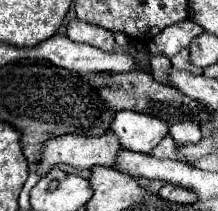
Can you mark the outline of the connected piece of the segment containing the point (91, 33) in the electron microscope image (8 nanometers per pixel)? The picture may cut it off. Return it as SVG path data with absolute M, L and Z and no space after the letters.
M78 18L70 20L68 22L68 30L66 34L74 40L74 42L84 42L84 44L92 44L92 46L98 46L98 48L104 48L104 50L114 50L116 48L116 42L114 42L114 36L110 30L98 26L98 24L88 24L88 22L82 22Z

